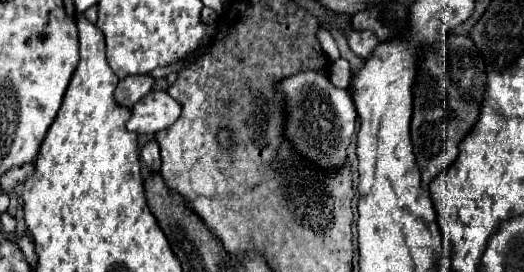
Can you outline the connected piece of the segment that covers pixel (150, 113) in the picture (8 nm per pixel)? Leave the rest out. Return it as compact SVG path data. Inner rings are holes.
M162 90L148 92L134 108L126 122L126 128L136 134L156 134L158 130L170 128L180 116L180 104Z

